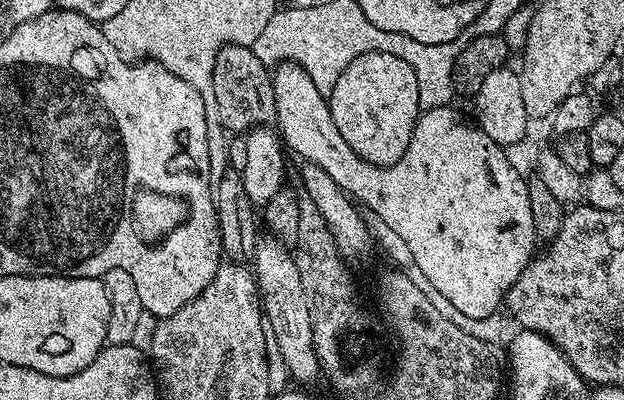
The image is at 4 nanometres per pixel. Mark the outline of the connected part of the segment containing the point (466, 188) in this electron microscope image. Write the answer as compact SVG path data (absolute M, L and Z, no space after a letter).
M293 61L280 62L272 73L272 90L276 108L274 125L280 140L300 156L301 162L309 161L322 167L342 192L359 202L367 212L379 215L386 227L404 240L406 247L410 247L414 269L428 280L427 288L453 314L482 319L493 316L497 312L495 309L505 304L510 287L532 262L536 217L532 214L528 185L520 178L519 171L512 166L501 145L494 143L479 125L471 120L464 121L463 115L447 104L421 112L410 135L410 147L406 147L406 155L402 155L398 163L372 165L359 157L342 135L338 135L338 126L330 115L326 98L318 87L314 87L314 79L306 75L303 67Z

